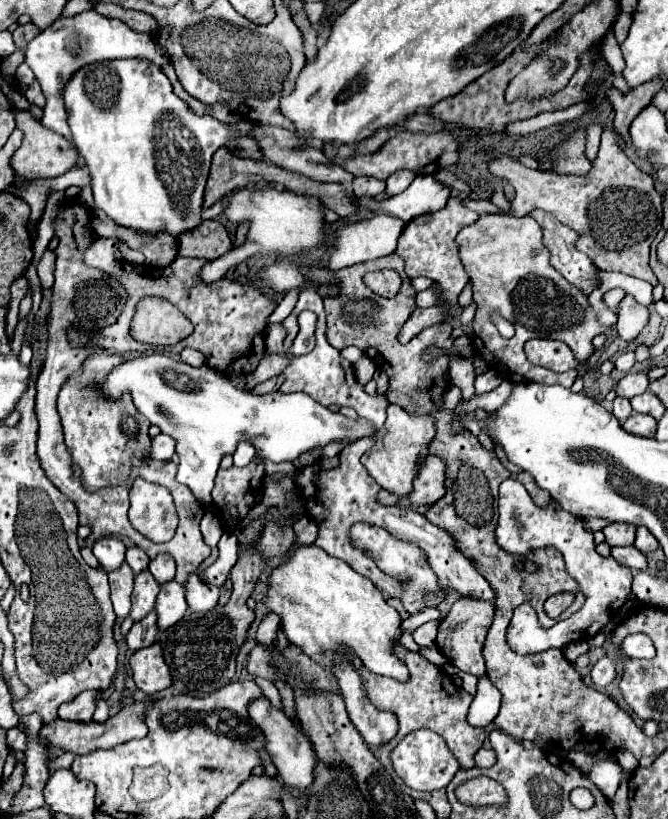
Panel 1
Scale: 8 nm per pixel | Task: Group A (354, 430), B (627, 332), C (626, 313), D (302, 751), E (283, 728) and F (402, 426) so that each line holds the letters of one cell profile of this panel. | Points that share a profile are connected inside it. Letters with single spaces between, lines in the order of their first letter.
A
B C
D E
F

